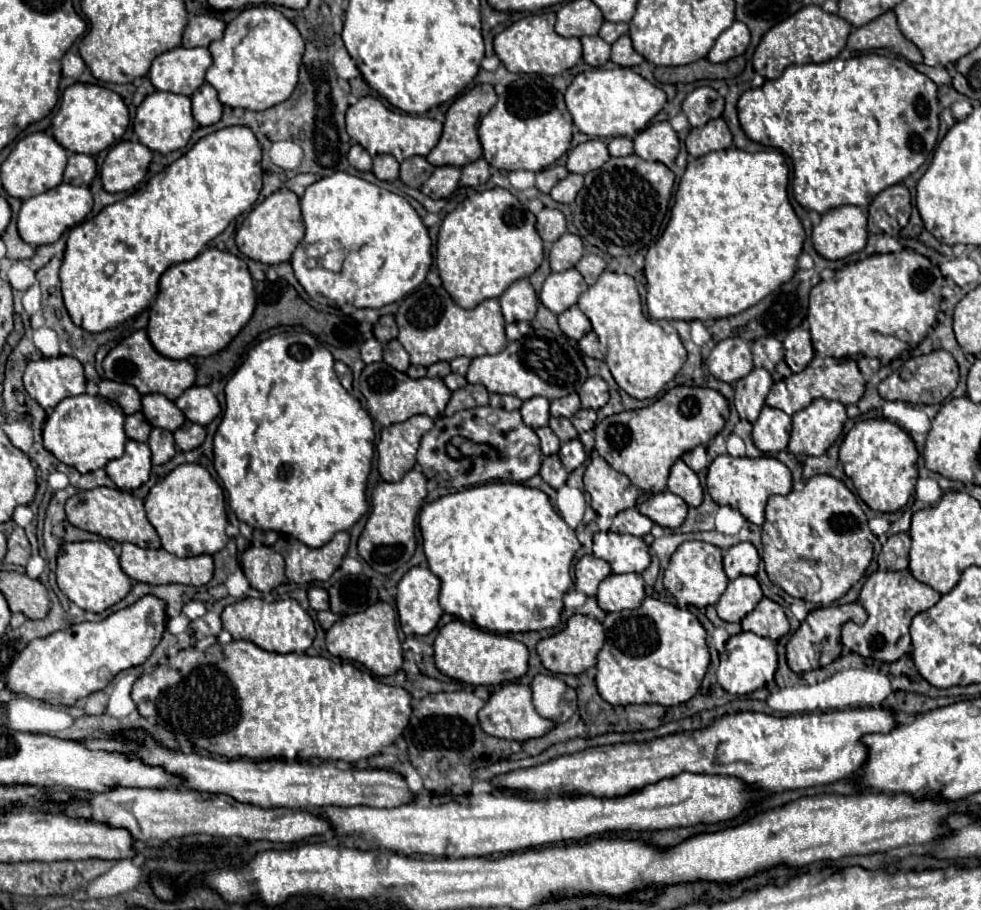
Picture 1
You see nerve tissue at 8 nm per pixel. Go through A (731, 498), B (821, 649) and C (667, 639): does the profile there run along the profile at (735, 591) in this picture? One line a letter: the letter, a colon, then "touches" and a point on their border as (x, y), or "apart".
A: apart
B: apart
C: apart

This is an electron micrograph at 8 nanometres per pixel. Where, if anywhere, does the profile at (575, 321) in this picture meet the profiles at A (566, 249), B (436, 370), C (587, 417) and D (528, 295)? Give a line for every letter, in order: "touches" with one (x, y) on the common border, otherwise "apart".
A: apart
B: apart
C: apart
D: apart

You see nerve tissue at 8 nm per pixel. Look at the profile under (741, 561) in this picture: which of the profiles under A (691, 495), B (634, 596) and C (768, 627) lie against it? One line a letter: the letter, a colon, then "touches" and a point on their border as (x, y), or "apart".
A: apart
B: apart
C: apart

